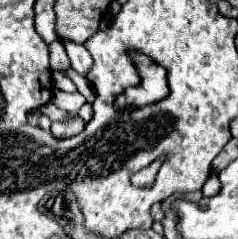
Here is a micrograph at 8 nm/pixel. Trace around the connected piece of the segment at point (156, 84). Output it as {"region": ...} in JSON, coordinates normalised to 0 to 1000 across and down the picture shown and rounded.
{"region":[[[546,218],[563,243],[563,276],[580,276],[597,343],[580,360],[546,364],[529,385],[487,410],[487,452],[580,452],[630,427],[664,427],[697,410],[706,393],[706,343],[697,343],[697,293],[647,268],[639,243],[613,226]]]}

